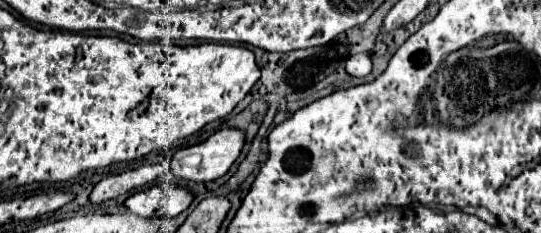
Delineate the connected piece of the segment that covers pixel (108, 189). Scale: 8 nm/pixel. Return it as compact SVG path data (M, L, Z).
M144 165L144 167L134 169L134 171L126 171L126 173L120 173L120 175L106 177L92 189L90 201L94 205L100 205L108 199L114 199L114 197L120 197L124 193L136 191L136 189L156 181L160 173L162 173L162 165Z

